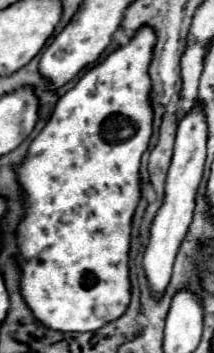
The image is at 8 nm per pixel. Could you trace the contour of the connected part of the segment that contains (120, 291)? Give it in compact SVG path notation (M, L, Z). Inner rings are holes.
M143 24L139 30L137 30L137 36L133 36L133 40L129 40L129 44L125 44L125 46L121 46L121 48L117 48L115 52L111 52L103 62L99 62L97 66L93 66L91 70L87 70L85 74L83 74L83 78L65 94L65 96L61 96L59 98L59 102L57 102L57 106L55 106L55 110L53 110L53 114L51 114L51 118L49 118L49 122L45 124L45 128L41 130L41 134L31 142L31 146L29 146L29 152L27 152L27 158L25 158L25 162L19 166L19 182L21 182L21 188L23 188L23 192L25 192L25 206L27 206L27 212L25 212L25 218L23 218L23 222L19 224L19 262L21 262L21 266L23 266L23 278L21 278L21 294L23 294L23 298L25 298L25 302L29 304L29 308L31 308L31 312L33 312L33 316L41 322L41 324L45 324L47 328L53 328L53 330L59 330L59 332L91 332L91 330L97 330L97 328L103 328L105 324L109 324L109 322L113 322L113 320L117 320L117 318L121 318L123 314L125 314L125 310L129 308L129 302L131 302L131 280L129 280L129 248L131 248L131 222L133 222L133 214L135 214L135 210L137 210L137 204L139 204L139 200L141 200L141 174L139 174L139 168L141 168L141 156L145 154L145 150L149 148L149 140L151 140L151 134L153 134L153 108L149 108L149 104L151 104L151 76L149 76L149 60L153 60L153 48L155 48L155 44L157 44L157 34L155 34L155 28L151 28L149 24Z

